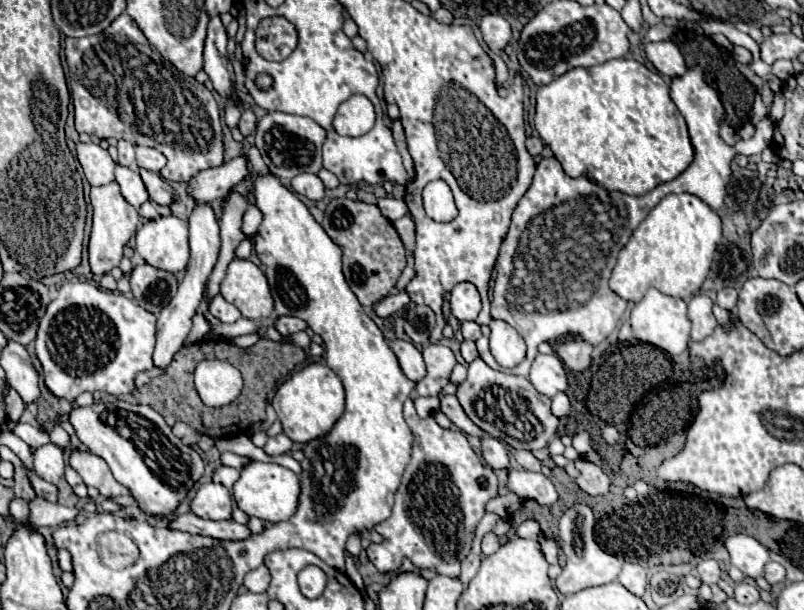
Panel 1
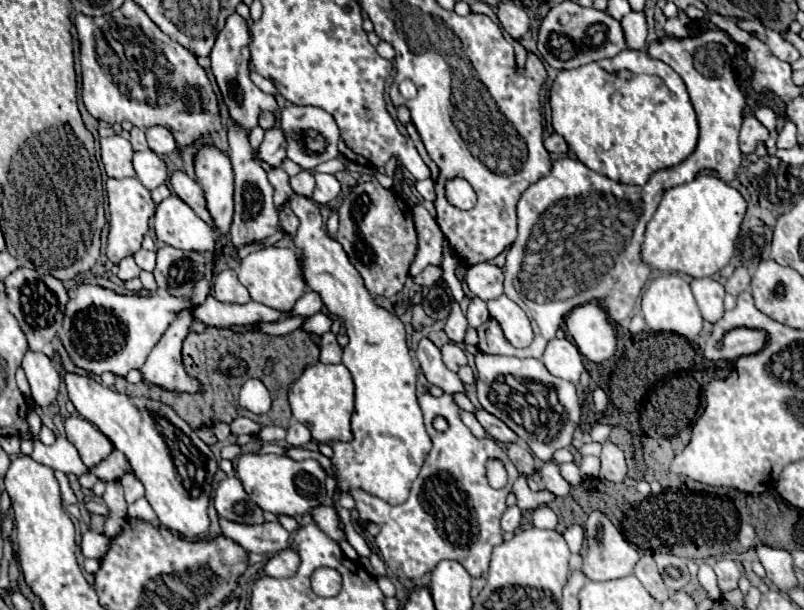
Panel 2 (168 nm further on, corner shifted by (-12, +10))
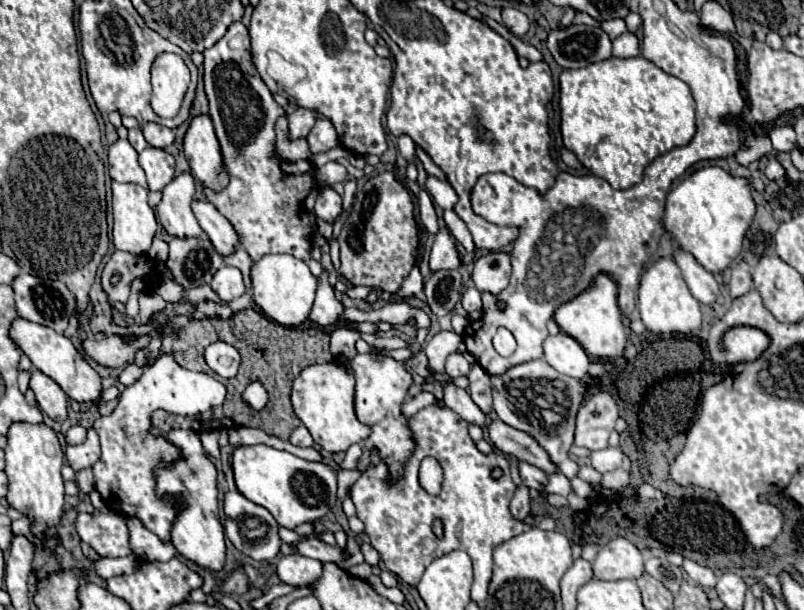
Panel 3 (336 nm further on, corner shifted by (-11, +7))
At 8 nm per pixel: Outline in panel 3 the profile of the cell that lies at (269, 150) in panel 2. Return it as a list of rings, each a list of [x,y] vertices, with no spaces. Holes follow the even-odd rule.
[[[297,108],[287,118],[289,118],[289,134],[291,134],[291,138],[301,138],[301,136],[307,136],[311,132],[311,126],[315,126],[317,112],[307,110],[307,108]]]

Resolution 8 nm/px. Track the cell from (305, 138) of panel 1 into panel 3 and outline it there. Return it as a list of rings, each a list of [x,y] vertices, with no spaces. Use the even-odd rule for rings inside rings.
[[[319,118],[313,126],[313,130],[309,132],[307,136],[309,140],[309,146],[311,146],[311,152],[317,154],[317,152],[325,152],[329,148],[335,148],[339,144],[339,138],[335,134],[335,128],[333,124],[327,120],[327,118]]]

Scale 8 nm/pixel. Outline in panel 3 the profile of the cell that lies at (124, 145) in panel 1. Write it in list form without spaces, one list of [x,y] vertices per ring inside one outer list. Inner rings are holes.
[[[133,128],[133,130],[129,130],[129,142],[131,142],[131,146],[133,146],[137,152],[141,152],[143,148],[147,148],[147,142],[145,142],[145,138],[143,138],[143,132],[141,132],[139,128]]]

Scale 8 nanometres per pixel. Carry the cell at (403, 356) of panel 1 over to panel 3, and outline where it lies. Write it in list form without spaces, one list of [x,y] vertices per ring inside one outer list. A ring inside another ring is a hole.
[[[443,382],[441,384],[443,388],[445,388],[445,404],[453,410],[453,412],[457,412],[465,422],[469,422],[469,424],[475,424],[475,426],[479,426],[479,428],[485,428],[487,426],[487,422],[485,422],[485,414],[479,410],[479,406],[471,400],[471,396],[469,396],[469,392],[467,390],[461,390],[461,388],[457,388],[455,384],[451,384],[451,382]]]

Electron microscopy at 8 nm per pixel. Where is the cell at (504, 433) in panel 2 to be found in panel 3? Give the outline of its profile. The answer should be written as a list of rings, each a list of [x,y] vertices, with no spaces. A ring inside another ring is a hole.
[[[501,420],[491,422],[487,430],[493,446],[503,454],[509,454],[509,456],[515,456],[517,460],[533,464],[547,474],[559,472],[557,466],[551,462],[551,458],[547,458],[547,452],[539,446],[539,442],[535,442],[535,438],[531,438],[529,434],[523,434],[523,430],[515,430]]]

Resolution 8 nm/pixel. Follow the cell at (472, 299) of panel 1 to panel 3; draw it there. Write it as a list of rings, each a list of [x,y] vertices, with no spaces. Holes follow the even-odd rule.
[[[489,252],[481,258],[477,258],[471,276],[473,276],[479,292],[499,294],[509,284],[509,276],[511,276],[509,254],[507,252]]]

